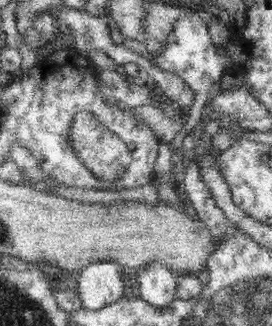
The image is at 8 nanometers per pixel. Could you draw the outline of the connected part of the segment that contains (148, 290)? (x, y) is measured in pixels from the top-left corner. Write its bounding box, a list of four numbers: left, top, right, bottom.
[136,263,177,307]

